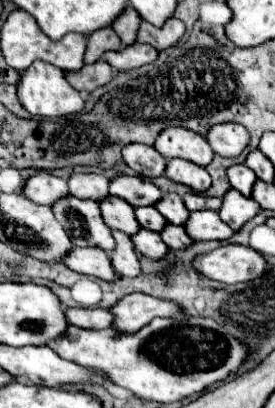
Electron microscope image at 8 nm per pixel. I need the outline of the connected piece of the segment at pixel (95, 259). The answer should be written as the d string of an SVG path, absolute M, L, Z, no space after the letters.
M75 248L65 256L65 266L73 272L95 276L105 282L115 282L117 274L111 266L109 256L97 248Z

